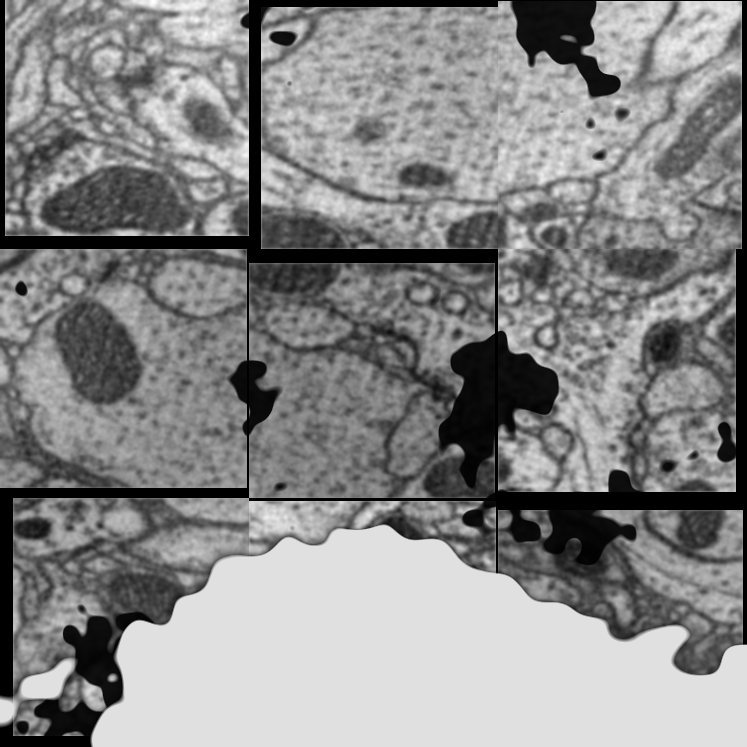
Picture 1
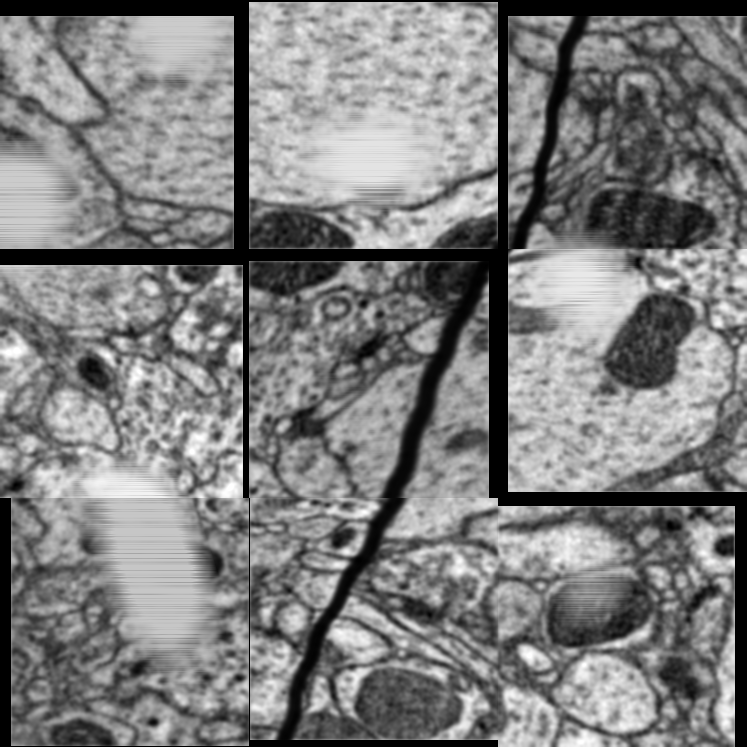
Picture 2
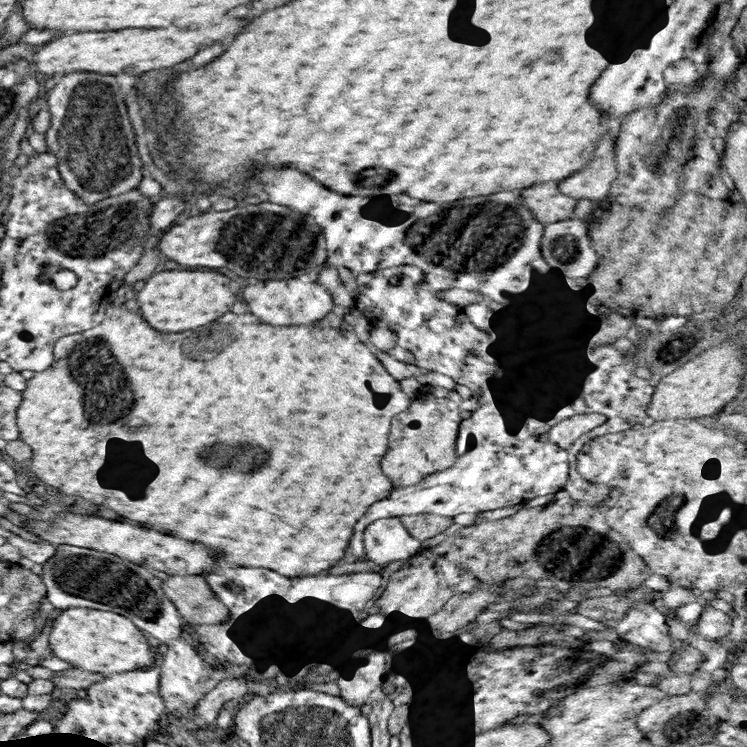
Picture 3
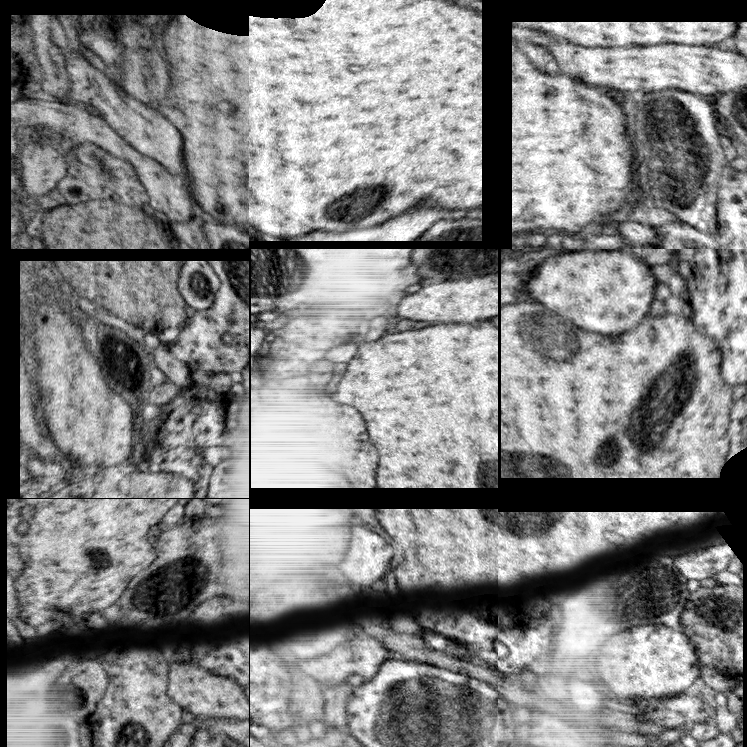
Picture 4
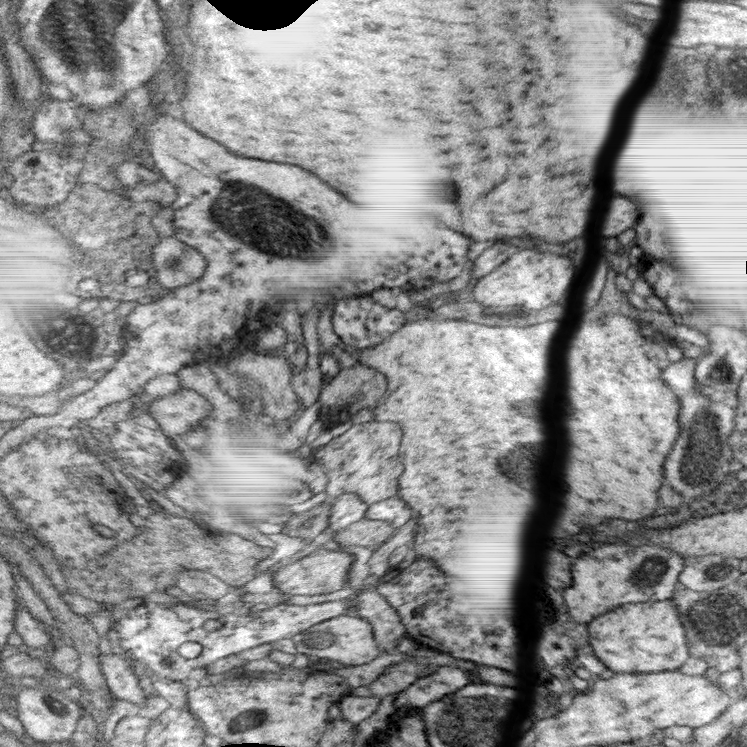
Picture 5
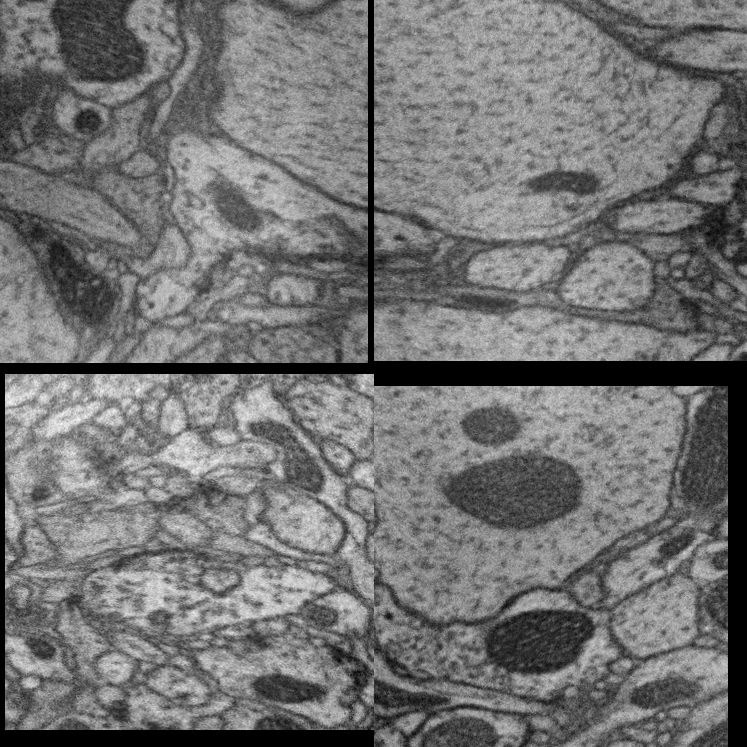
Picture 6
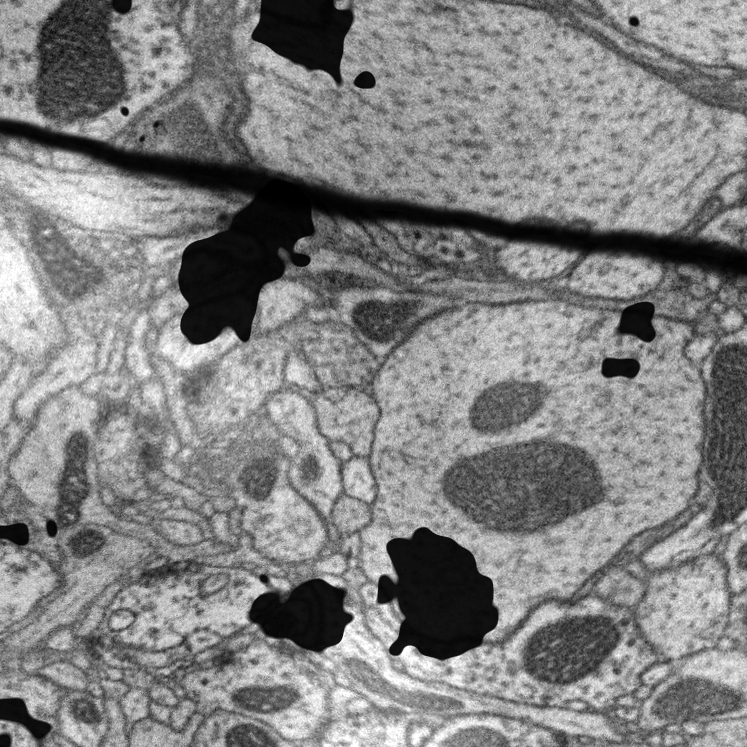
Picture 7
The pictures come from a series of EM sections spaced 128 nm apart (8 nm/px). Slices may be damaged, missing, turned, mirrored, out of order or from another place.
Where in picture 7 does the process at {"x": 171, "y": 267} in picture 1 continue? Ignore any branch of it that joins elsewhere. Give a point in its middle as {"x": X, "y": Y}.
{"x": 624, "y": 262}

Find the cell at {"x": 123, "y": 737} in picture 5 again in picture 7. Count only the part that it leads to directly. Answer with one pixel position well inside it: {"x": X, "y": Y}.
{"x": 137, "y": 704}

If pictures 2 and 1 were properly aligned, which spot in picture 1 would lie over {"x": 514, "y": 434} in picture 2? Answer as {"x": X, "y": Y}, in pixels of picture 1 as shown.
{"x": 213, "y": 450}

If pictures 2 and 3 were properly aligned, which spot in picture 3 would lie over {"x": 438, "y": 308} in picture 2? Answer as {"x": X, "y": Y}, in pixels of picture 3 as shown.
{"x": 309, "y": 279}

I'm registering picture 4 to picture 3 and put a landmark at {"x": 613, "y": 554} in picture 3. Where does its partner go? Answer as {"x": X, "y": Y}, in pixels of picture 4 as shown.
{"x": 138, "y": 591}

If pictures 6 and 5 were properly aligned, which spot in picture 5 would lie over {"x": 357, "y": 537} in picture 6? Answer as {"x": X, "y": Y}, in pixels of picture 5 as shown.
{"x": 360, "y": 564}

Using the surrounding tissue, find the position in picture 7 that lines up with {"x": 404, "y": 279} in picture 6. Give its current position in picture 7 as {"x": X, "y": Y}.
{"x": 436, "y": 278}

